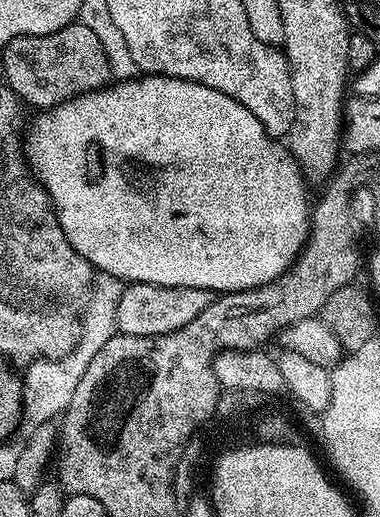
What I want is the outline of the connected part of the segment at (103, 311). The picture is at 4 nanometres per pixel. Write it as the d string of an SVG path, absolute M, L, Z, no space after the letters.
M104 276L98 280L95 287L95 294L89 300L86 310L80 320L83 336L79 340L79 345L69 357L39 358L32 361L26 368L23 377L23 411L24 418L30 420L30 424L36 425L47 420L58 418L67 410L72 402L73 393L77 389L77 384L81 381L85 368L89 367L93 356L104 347L118 332L117 304L120 303L120 295L124 286L118 278Z

